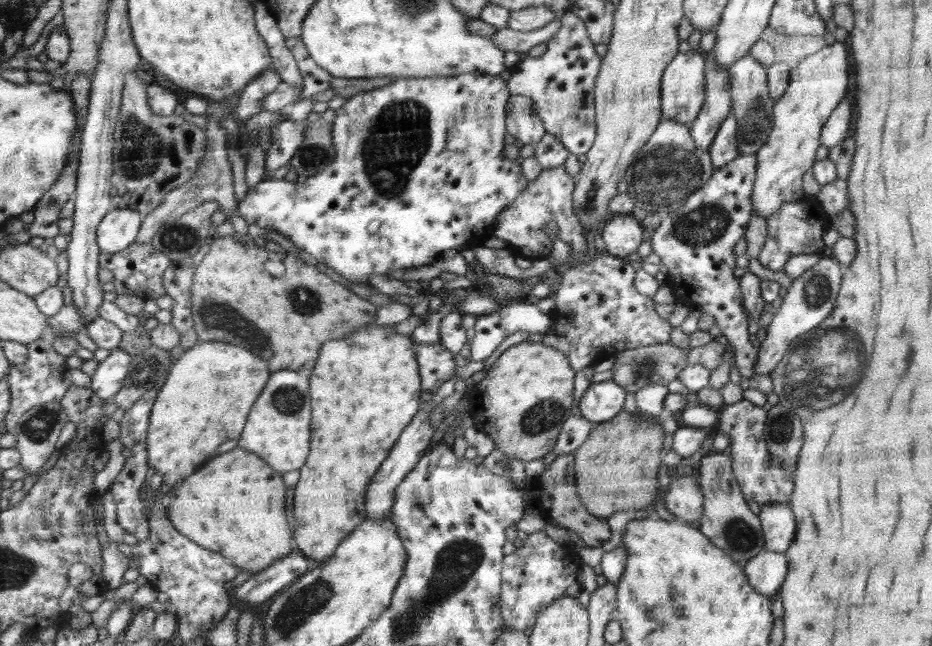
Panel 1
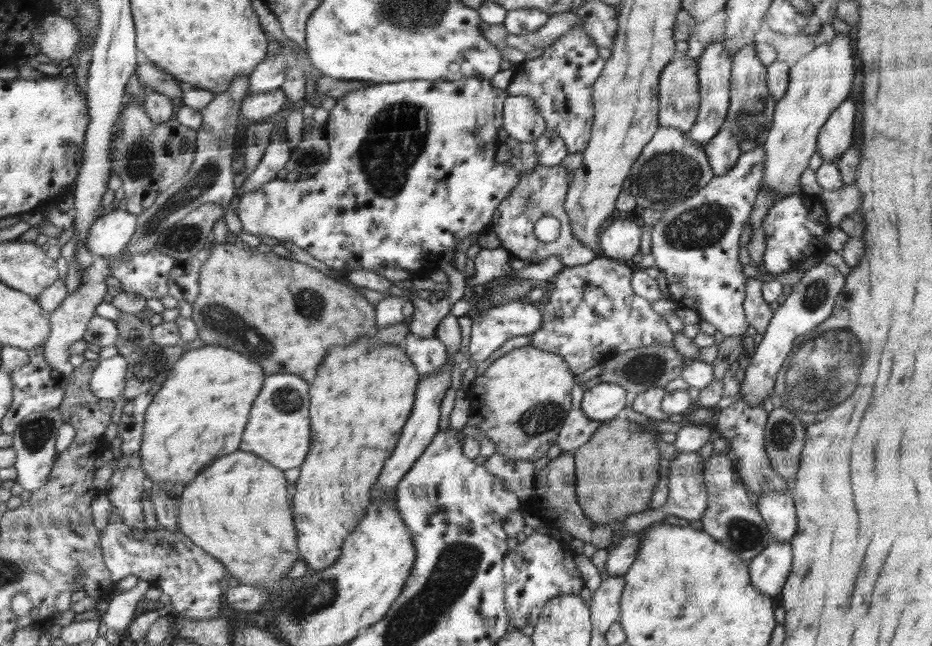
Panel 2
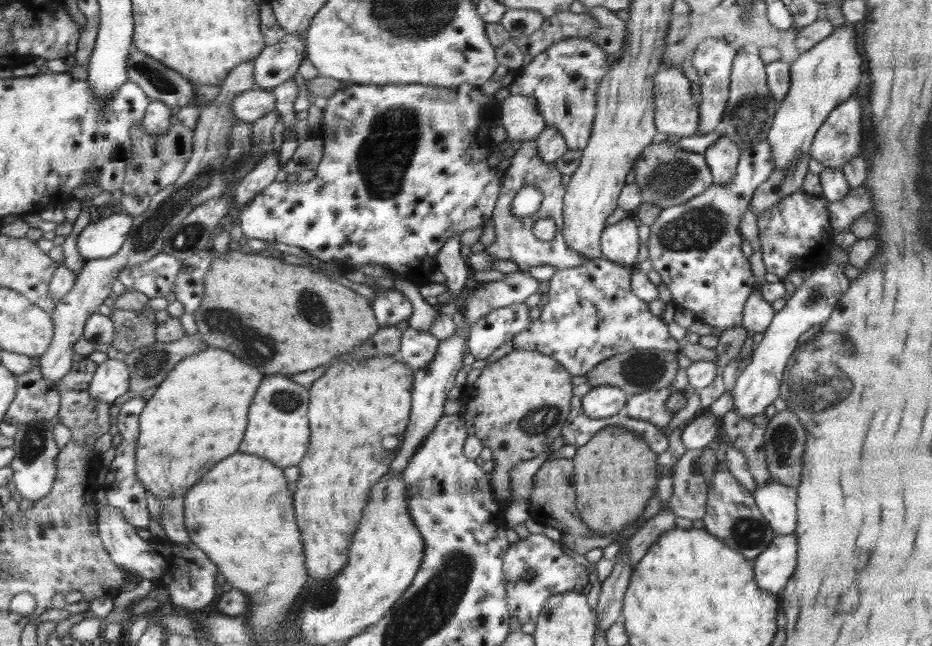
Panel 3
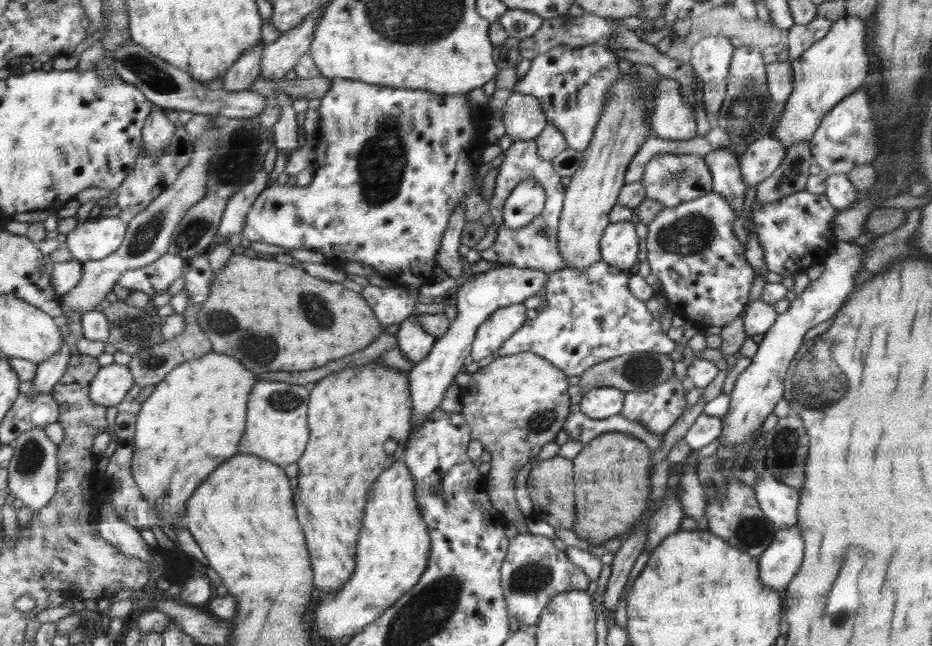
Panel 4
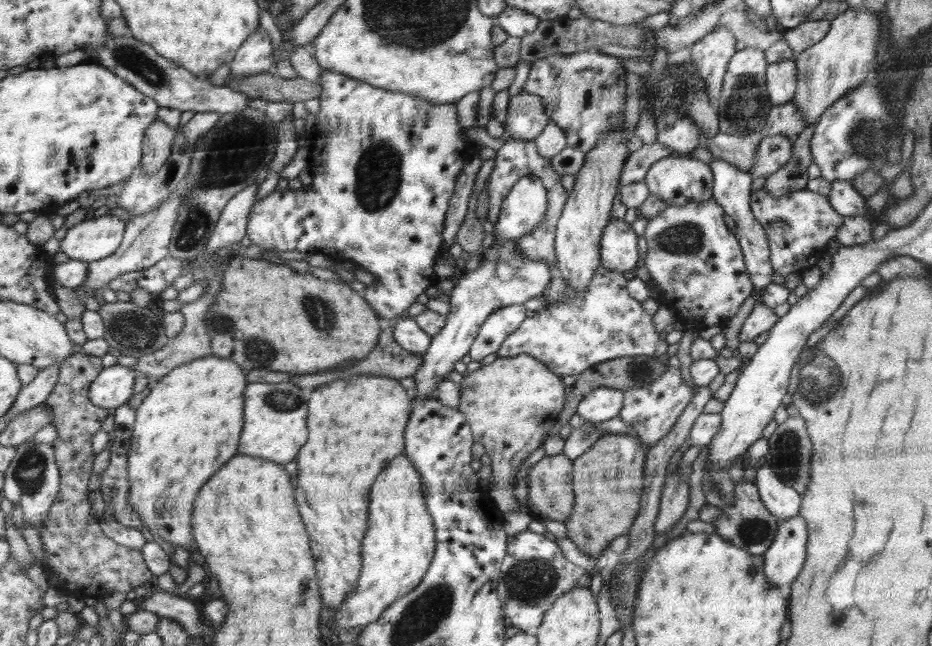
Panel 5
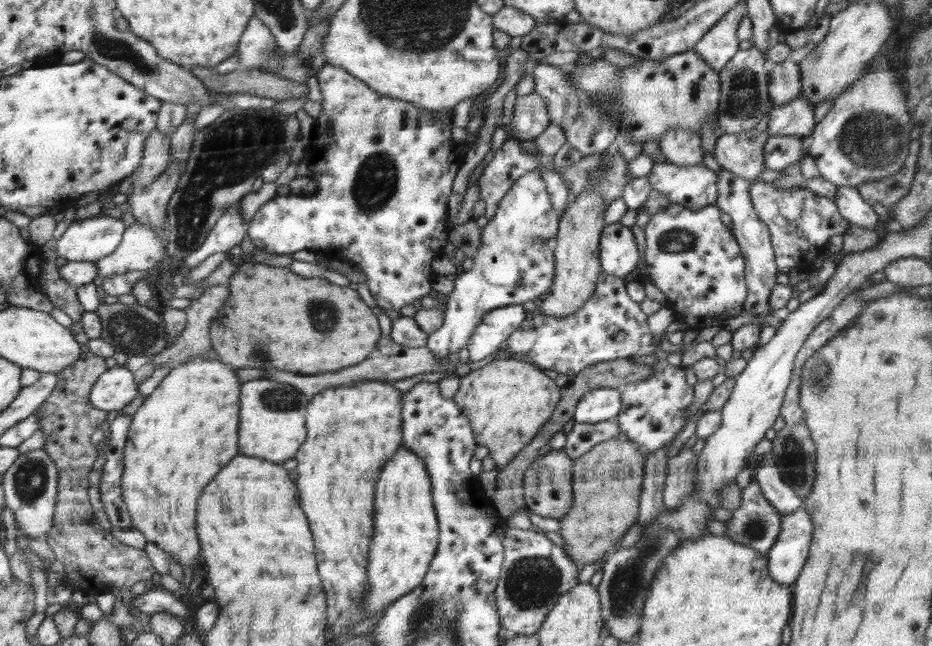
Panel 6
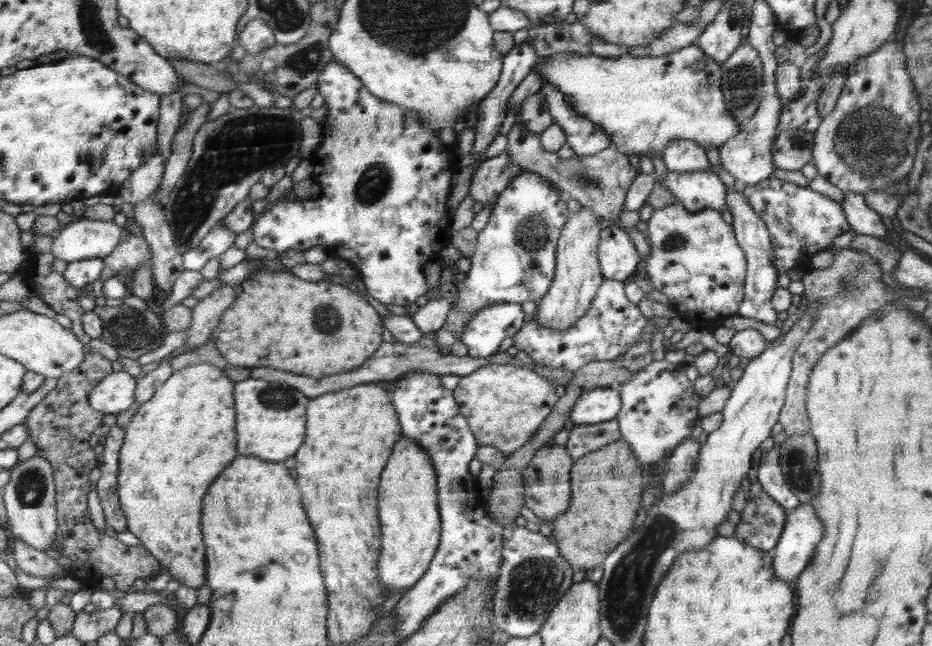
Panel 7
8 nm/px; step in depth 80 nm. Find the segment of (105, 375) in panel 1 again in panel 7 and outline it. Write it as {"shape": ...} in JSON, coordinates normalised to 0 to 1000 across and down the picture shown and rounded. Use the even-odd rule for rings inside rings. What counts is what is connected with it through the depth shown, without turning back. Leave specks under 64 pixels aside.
{"shape":[[[120,574],[99,604],[97,628],[113,641],[126,642],[144,625],[146,601],[148,601],[148,587],[136,574]]]}

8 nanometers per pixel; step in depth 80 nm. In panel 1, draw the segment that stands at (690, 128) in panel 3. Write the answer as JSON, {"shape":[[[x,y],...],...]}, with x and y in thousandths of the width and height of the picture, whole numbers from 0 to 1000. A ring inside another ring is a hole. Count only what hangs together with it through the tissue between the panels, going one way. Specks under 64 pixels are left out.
{"shape":[[[742,80],[732,82],[716,102],[711,118],[711,181],[741,193],[751,173],[758,152],[758,85]]]}

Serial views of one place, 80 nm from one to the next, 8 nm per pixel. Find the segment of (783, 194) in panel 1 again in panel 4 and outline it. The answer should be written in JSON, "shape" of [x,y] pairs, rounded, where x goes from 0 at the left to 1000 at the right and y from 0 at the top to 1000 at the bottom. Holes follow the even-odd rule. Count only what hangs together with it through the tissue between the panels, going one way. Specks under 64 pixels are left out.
{"shape":[[[909,22],[891,40],[891,46],[871,67],[861,85],[849,91],[851,108],[851,141],[836,180],[834,195],[826,207],[835,212],[845,232],[858,218],[868,218],[883,183],[891,175],[905,152],[918,142],[931,118],[931,80],[929,80],[931,37],[925,28]]]}

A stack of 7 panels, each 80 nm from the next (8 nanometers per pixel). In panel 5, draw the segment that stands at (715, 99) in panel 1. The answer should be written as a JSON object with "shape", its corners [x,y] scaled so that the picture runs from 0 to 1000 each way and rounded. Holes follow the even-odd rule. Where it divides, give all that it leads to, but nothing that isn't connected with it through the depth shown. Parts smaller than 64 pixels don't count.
{"shape":[[[768,42],[741,73],[741,94],[750,108],[750,118],[758,130],[758,146],[762,155],[770,155],[775,146],[775,121],[783,91],[790,84],[790,59],[781,42]]]}

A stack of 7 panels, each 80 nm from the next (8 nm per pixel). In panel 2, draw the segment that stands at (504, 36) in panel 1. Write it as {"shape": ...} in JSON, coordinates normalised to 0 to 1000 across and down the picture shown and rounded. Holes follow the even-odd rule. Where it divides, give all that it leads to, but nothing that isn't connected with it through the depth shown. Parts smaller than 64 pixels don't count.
{"shape":[[[614,17],[592,23],[582,43],[560,53],[546,53],[542,59],[543,70],[558,77],[558,80],[568,82],[573,74],[583,74],[594,68],[604,53],[607,53],[613,43],[626,37],[626,31]]]}

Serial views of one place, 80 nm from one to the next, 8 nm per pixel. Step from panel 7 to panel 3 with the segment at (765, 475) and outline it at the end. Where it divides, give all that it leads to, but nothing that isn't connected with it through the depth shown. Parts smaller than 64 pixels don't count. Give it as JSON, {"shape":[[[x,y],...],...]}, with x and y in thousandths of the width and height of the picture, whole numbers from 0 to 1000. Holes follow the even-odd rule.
{"shape":[[[826,741],[821,751],[812,752],[811,777],[819,800],[823,803],[828,820],[837,830],[852,825],[855,816],[855,757],[843,752],[832,741]]]}

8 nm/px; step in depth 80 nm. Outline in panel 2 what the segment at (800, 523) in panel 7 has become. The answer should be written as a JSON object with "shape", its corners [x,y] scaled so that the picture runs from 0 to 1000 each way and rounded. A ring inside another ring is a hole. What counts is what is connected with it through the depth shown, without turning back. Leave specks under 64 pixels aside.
{"shape":[[[828,844],[804,868],[806,901],[820,920],[836,924],[851,876],[851,845]]]}

